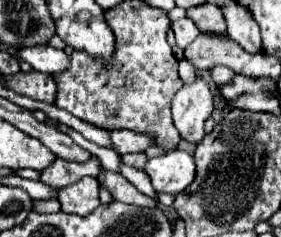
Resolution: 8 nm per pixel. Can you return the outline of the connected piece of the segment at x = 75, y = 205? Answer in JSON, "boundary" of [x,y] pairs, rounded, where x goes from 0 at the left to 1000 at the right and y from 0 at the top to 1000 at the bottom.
{"boundary":[[[299,743],[299,759],[278,759],[270,776],[221,793],[206,810],[206,844],[228,895],[306,911],[356,861],[349,819],[356,819],[349,759],[327,759],[327,743]]]}

